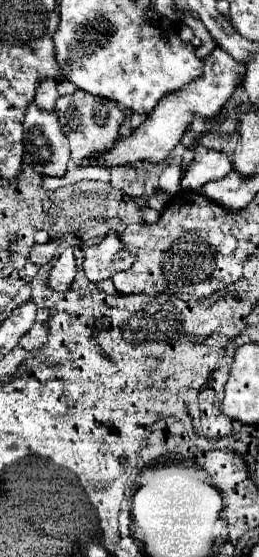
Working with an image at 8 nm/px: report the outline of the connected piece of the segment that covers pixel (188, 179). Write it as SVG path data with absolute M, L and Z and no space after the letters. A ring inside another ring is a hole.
M199 147L195 151L195 159L193 159L187 175L181 181L181 187L189 189L189 191L199 191L201 185L227 177L231 171L233 171L233 165L225 153Z

